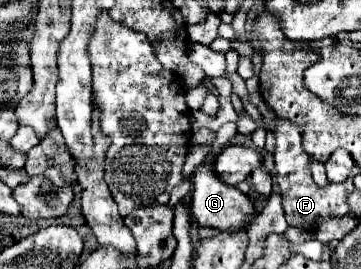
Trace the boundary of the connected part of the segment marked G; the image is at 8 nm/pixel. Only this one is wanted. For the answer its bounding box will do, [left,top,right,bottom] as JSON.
[191,164,253,230]

